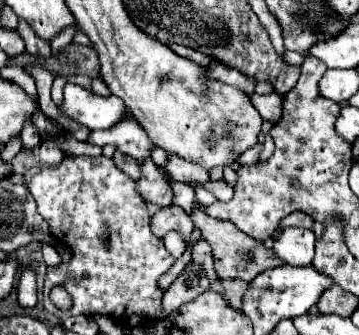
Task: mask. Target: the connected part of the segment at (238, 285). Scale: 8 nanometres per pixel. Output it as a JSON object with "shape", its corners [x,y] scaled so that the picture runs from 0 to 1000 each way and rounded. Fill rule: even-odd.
{"shape":[[[621,836],[621,860],[627,860],[627,890],[638,890],[638,907],[671,931],[671,884],[688,866],[688,842],[682,836]]]}

